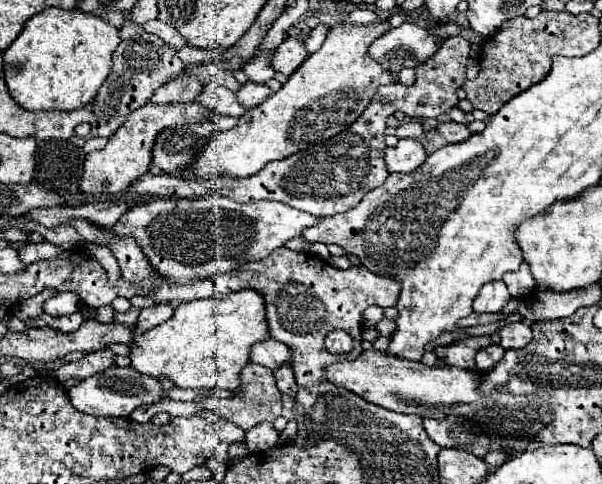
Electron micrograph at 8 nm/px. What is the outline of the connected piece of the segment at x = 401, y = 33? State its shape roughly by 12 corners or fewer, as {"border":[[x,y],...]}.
{"border":[[402,23],[378,37],[368,57],[398,73],[436,53],[436,35],[460,25],[428,31]]}

